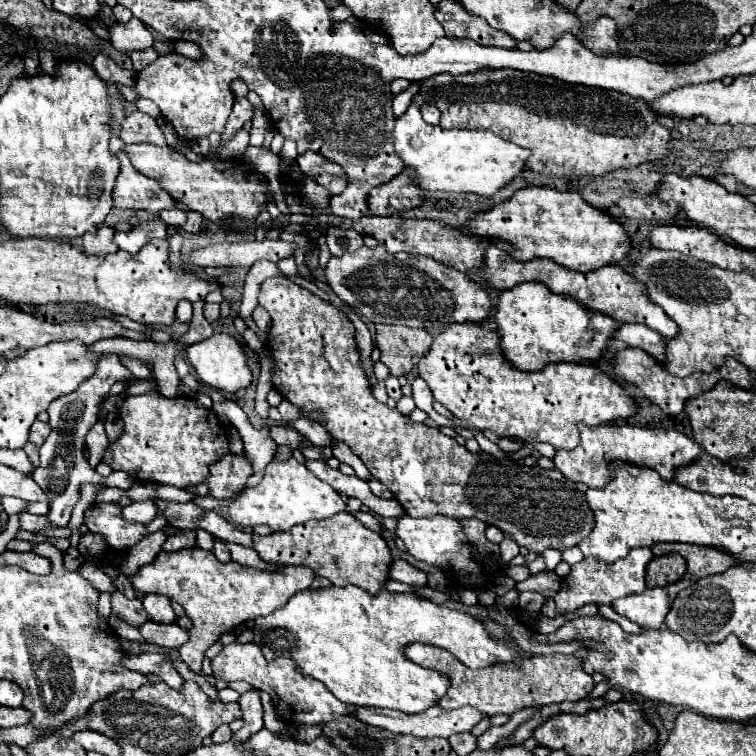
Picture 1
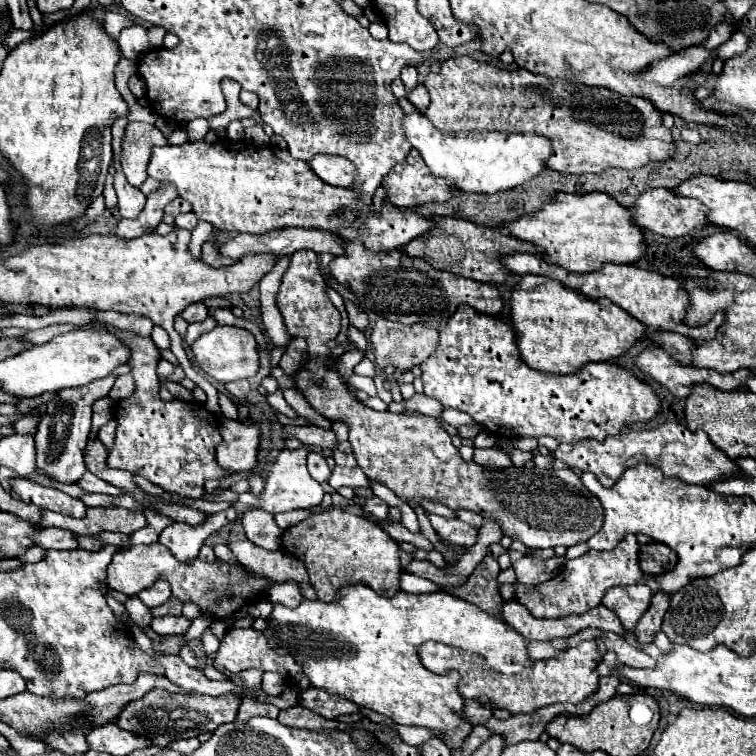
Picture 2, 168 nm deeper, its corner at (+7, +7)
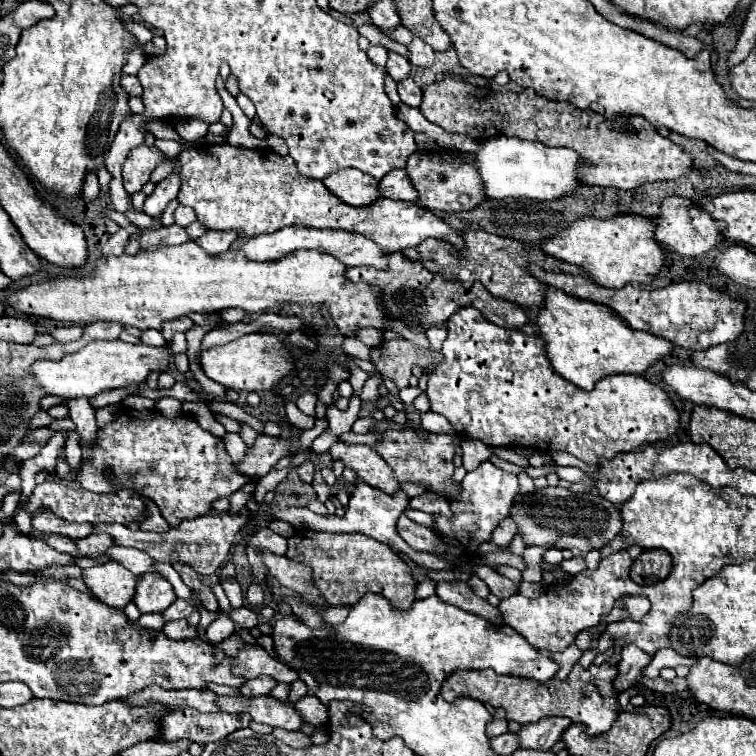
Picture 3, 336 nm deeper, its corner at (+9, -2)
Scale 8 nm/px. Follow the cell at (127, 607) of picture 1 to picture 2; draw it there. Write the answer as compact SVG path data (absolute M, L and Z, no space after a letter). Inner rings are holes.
M171 596L171 598L167 600L167 604L163 604L163 608L161 608L161 606L159 606L159 608L151 608L151 614L153 614L153 616L167 616L167 614L171 614L171 616L181 616L181 608L183 608L181 600L177 600L175 596Z

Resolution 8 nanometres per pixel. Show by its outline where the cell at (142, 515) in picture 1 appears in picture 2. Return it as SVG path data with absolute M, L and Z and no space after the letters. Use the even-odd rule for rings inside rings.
M89 508L83 518L71 518L47 510L41 512L43 512L43 524L35 524L35 528L57 526L81 536L91 536L99 530L131 534L147 526L147 518L141 510L127 510L127 508Z

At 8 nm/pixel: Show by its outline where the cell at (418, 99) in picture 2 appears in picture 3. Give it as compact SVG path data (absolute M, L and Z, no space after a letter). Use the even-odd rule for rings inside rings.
M405 79L401 83L397 83L397 91L399 91L399 97L403 103L411 105L411 107L419 107L421 105L421 99L423 99L423 93L421 89L415 85L413 79Z

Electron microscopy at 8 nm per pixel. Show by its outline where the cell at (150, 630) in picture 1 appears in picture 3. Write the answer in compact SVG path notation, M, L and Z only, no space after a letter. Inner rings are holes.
M181 619L181 621L169 621L163 627L163 633L169 639L195 639L197 637L197 627L189 625L185 619Z

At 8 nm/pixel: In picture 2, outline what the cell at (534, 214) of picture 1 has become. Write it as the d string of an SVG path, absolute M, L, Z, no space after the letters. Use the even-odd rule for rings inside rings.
M589 192L585 196L563 194L557 200L543 202L531 216L511 220L501 228L519 240L541 246L545 250L543 260L559 264L569 272L593 272L605 262L631 264L645 254L643 236L631 212L603 192Z

